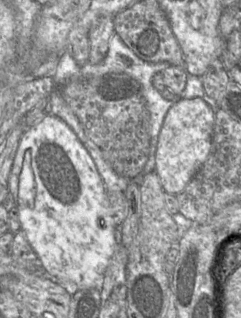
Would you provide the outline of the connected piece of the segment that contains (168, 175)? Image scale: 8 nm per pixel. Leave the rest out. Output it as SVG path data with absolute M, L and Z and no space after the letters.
M202 98L179 99L168 110L158 138L155 172L166 193L178 195L207 160L212 146L215 106Z

